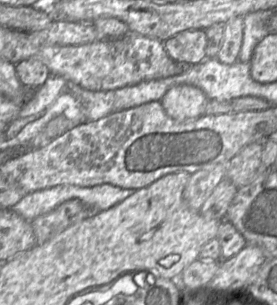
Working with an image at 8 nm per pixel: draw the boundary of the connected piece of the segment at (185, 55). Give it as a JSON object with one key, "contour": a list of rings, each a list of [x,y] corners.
{"contour":[[[203,29],[179,32],[164,41],[164,48],[171,59],[179,63],[198,64],[207,58],[207,37]]]}

